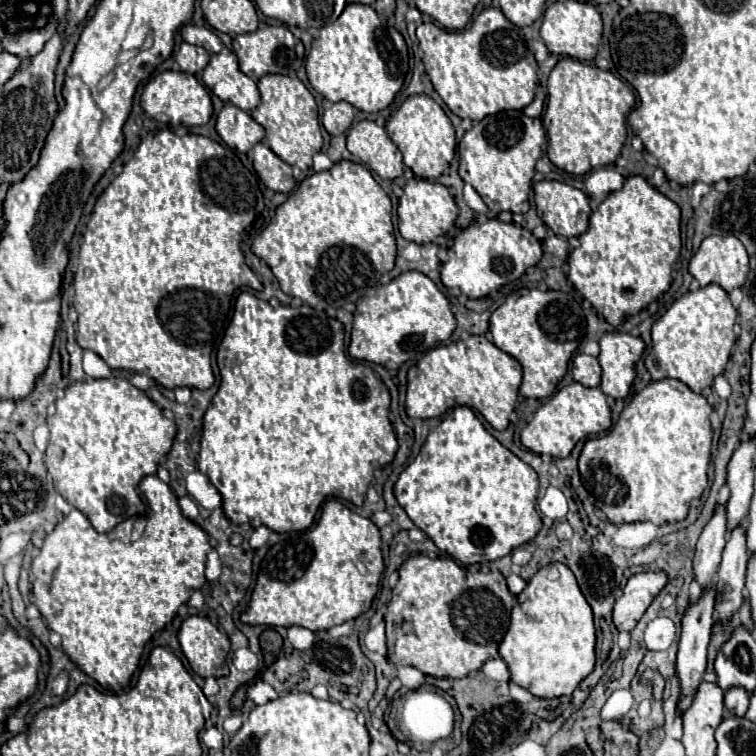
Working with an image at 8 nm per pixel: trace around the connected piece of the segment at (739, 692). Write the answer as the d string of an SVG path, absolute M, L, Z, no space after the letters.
M728 688L728 692L724 694L724 704L726 708L736 714L736 716L744 716L746 708L748 708L748 692L744 692L744 688Z

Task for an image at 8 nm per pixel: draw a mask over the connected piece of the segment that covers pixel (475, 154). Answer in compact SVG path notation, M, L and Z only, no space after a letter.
M506 110L506 112L498 112L494 116L486 116L472 130L468 130L458 144L458 154L460 154L458 174L464 182L474 186L474 190L482 196L482 200L486 202L486 206L492 212L508 210L508 212L514 212L514 214L524 214L530 208L528 194L530 194L530 188L532 188L532 176L536 172L534 164L542 154L542 144L544 142L546 142L546 134L544 134L540 118L528 118L520 110Z

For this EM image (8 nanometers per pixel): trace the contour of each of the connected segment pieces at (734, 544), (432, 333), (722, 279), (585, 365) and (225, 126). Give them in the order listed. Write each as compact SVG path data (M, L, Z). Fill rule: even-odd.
M744 526L730 532L726 548L722 552L722 562L716 578L716 610L718 620L726 622L732 612L736 612L744 600L744 574L748 564L748 546L746 546L746 530Z
M412 270L396 276L390 284L380 286L374 296L368 296L358 304L348 354L356 360L398 370L404 362L414 360L438 342L448 340L454 328L456 320L446 296L426 274Z
M708 236L688 264L700 286L718 284L726 292L740 288L748 274L748 254L736 236Z
M576 354L572 362L572 376L582 386L598 386L600 384L600 364L594 356Z
M226 104L216 120L216 132L220 138L238 152L248 152L256 142L264 140L264 128L250 118L248 112L234 104Z

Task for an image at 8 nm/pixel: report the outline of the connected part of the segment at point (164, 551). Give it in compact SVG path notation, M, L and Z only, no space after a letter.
M156 474L140 482L140 494L146 500L146 528L136 542L130 540L132 520L124 520L114 530L100 534L80 510L72 510L44 538L40 552L32 560L32 572L36 576L32 582L32 596L36 608L48 622L48 628L62 636L62 650L74 666L110 692L120 693L130 684L144 644L176 616L192 590L200 590L206 582L204 564L210 550L208 534L182 516L178 498Z

